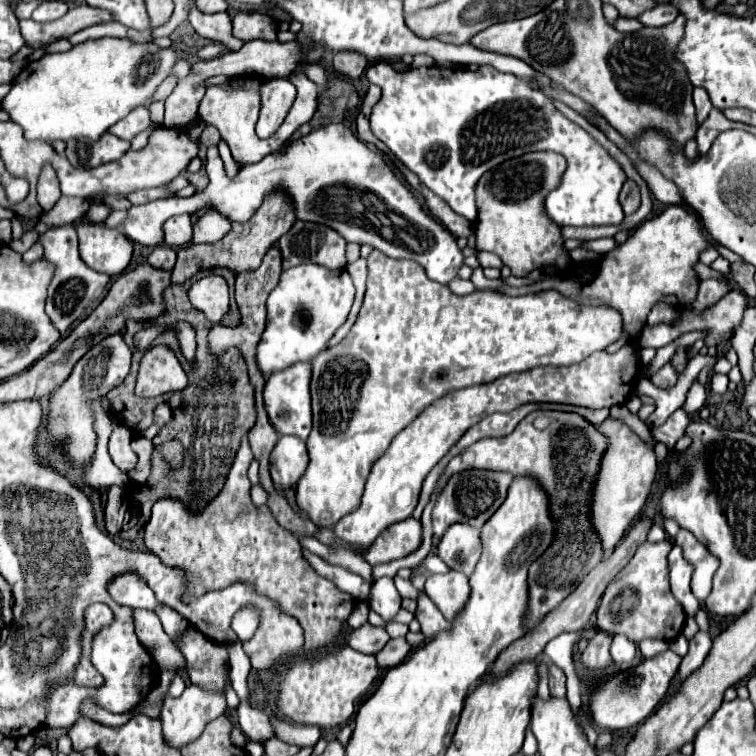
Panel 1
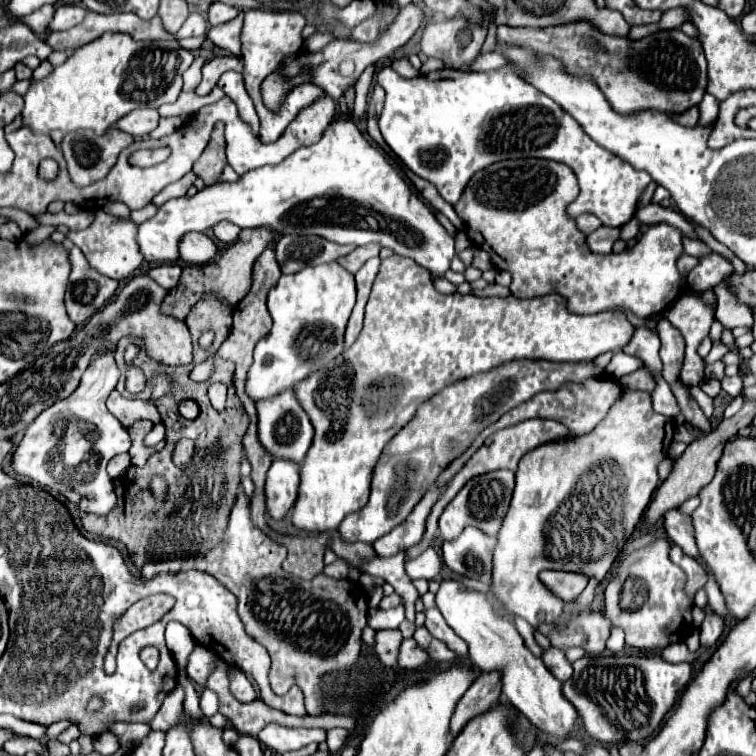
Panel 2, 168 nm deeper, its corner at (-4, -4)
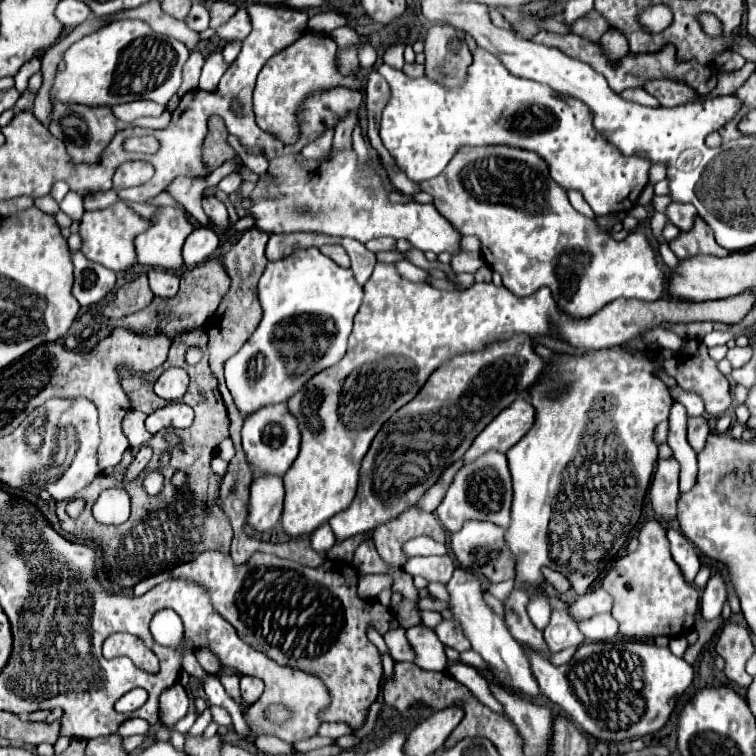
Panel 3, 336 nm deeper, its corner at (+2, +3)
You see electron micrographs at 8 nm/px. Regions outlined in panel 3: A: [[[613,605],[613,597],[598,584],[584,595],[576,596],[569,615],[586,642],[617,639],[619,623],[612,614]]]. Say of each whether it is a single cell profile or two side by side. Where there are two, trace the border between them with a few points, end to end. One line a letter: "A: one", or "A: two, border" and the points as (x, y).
A: two, border (611, 612), (592, 615), (574, 619)

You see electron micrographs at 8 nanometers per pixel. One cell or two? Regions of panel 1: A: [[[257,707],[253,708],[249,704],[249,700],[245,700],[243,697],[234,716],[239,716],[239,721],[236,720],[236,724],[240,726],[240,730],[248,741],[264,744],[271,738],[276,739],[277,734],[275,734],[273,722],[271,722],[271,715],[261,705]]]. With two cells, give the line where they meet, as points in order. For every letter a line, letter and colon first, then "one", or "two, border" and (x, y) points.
A: one

